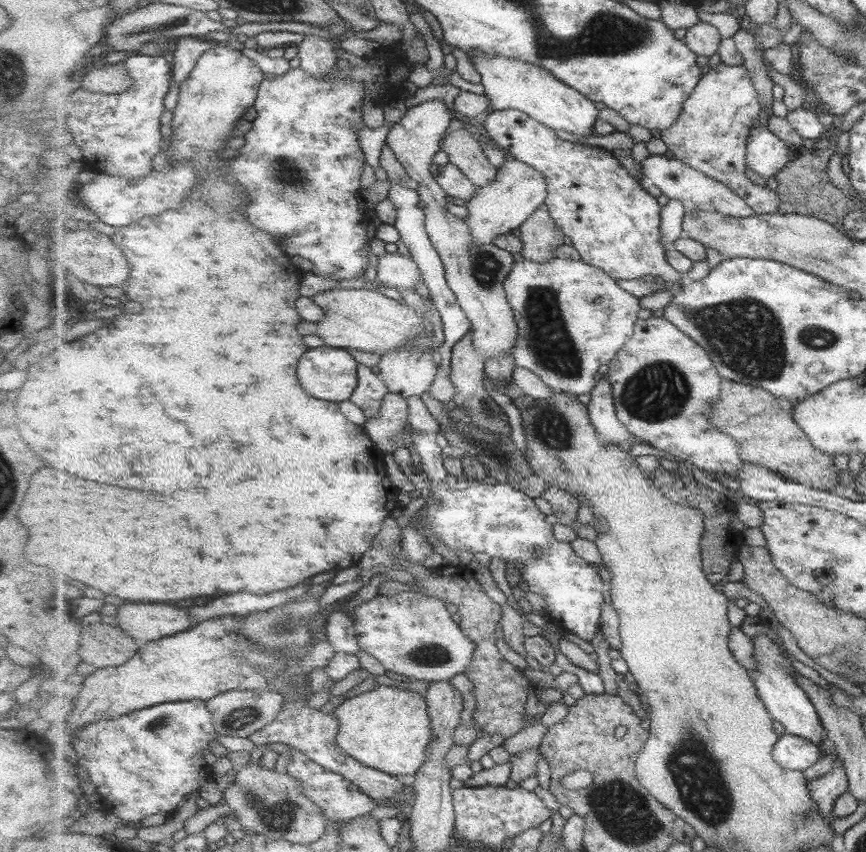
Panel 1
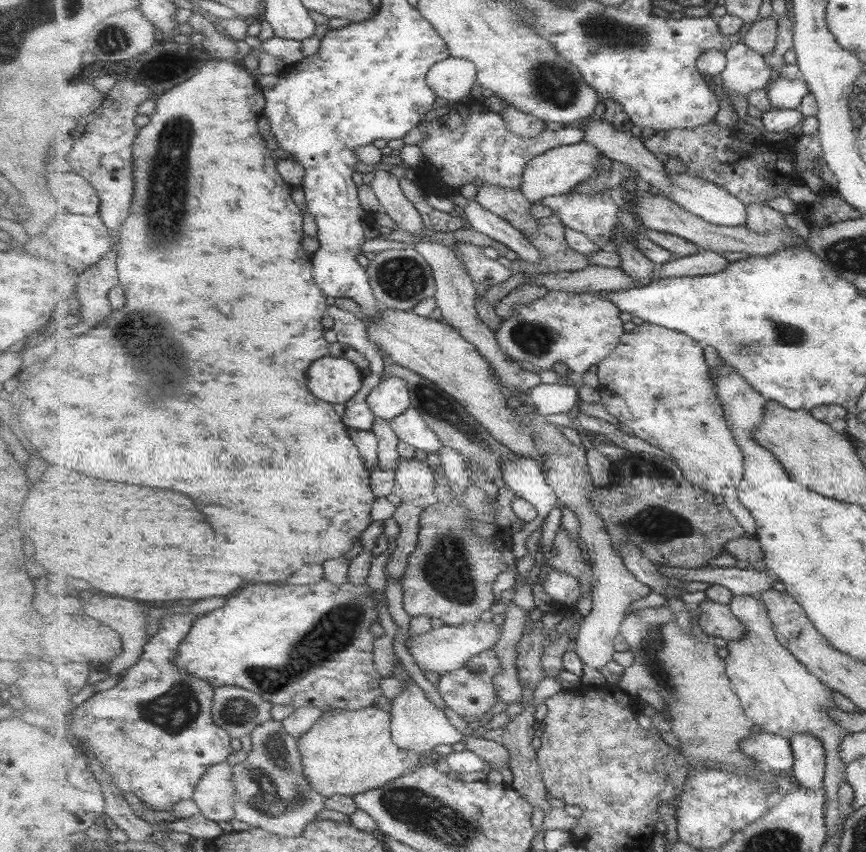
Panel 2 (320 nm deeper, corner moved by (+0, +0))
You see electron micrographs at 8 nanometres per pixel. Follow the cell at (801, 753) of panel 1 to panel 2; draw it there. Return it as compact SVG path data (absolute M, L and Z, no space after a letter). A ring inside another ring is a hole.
M769 732L751 733L747 738L742 740L741 751L745 755L754 758L757 763L765 765L772 770L779 770L784 775L791 773L795 762L795 754L793 753L790 739Z

